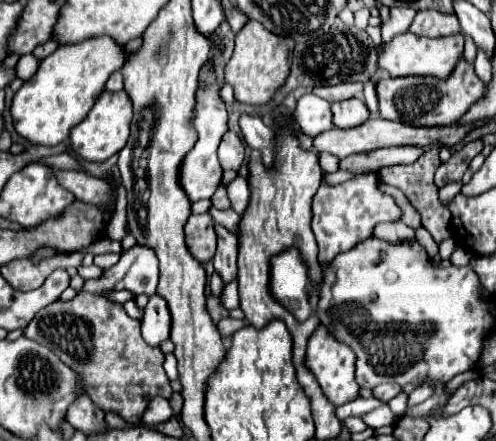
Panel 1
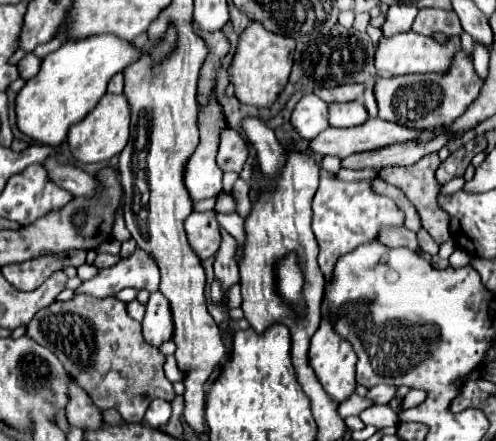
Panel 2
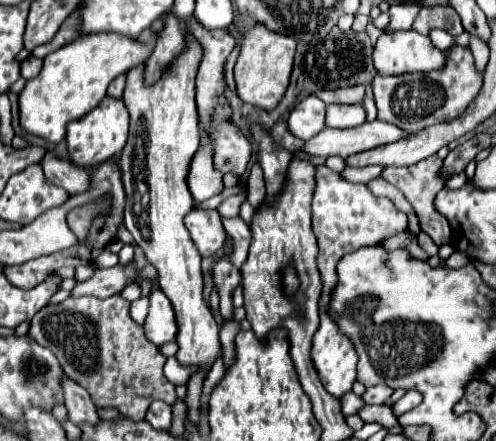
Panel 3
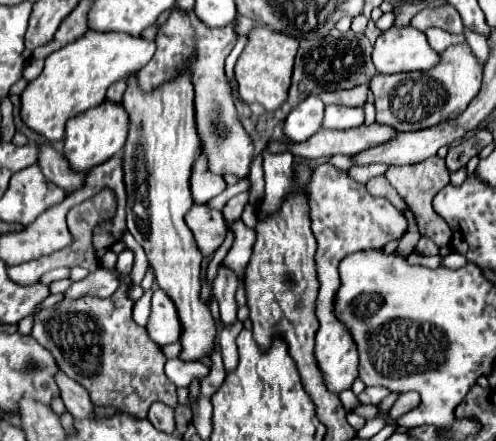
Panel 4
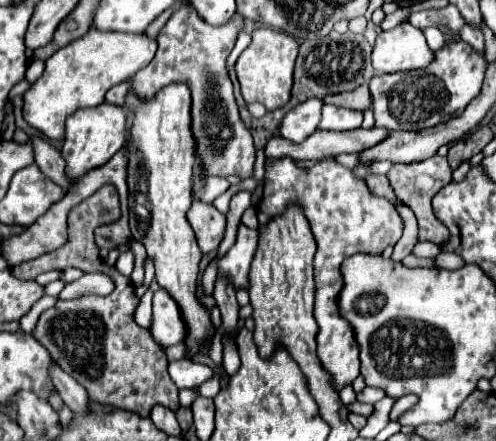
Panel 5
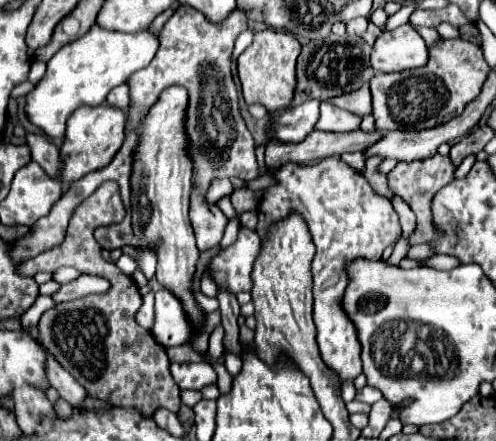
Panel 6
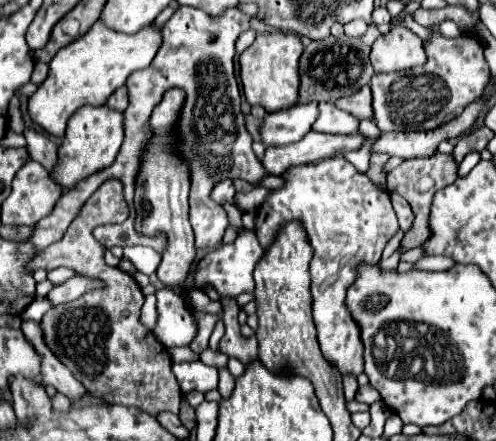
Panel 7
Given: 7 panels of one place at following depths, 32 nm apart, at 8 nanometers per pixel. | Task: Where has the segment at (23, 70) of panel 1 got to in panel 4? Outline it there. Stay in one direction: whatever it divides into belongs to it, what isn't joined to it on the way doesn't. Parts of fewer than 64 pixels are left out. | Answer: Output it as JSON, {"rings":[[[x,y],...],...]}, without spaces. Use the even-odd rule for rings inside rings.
{"rings":[[[30,60],[26,66],[24,66],[24,72],[22,72],[22,76],[30,82],[30,80],[34,80],[40,72],[42,72],[42,66],[44,66],[44,60]]]}

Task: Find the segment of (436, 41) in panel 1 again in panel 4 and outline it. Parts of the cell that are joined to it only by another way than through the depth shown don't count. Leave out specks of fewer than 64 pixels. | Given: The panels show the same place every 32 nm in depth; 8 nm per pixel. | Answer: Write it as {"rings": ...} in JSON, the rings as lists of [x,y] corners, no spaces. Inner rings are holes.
{"rings":[[[390,28],[378,36],[372,62],[380,74],[400,74],[434,68],[440,54],[430,48],[426,34],[416,28]]]}

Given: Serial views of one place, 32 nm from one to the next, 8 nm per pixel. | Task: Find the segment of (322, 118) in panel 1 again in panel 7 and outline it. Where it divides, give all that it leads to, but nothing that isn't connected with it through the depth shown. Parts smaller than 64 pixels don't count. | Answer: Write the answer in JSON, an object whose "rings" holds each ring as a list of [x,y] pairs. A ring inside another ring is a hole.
{"rings":[[[318,102],[296,104],[288,110],[268,114],[262,122],[260,134],[264,146],[284,146],[302,140],[318,118]]]}

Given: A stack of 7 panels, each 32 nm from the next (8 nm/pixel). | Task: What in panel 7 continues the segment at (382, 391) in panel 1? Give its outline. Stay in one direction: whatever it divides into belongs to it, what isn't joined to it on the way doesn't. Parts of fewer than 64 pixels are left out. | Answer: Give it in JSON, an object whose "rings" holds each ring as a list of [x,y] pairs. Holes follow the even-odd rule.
{"rings":[[[362,386],[362,388],[358,388],[358,392],[356,392],[356,400],[358,400],[358,402],[372,404],[372,402],[378,402],[380,398],[382,398],[380,392],[376,392],[372,386]]]}

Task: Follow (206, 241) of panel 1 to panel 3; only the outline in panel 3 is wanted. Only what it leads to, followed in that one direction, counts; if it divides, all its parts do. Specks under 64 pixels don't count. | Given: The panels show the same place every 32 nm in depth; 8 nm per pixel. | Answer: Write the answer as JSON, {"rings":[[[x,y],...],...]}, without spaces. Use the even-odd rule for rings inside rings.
{"rings":[[[194,208],[186,218],[186,228],[202,258],[214,256],[222,248],[226,234],[220,222],[220,214],[216,210]]]}

